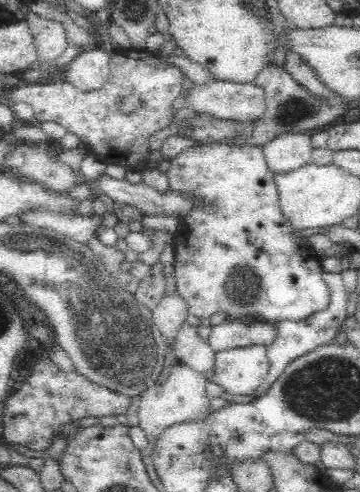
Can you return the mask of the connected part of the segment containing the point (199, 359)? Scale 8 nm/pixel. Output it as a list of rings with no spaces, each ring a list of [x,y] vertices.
[[[184,320],[176,332],[176,338],[170,340],[170,346],[178,362],[188,365],[190,369],[208,379],[214,366],[215,352],[198,335],[197,327],[188,325]]]

